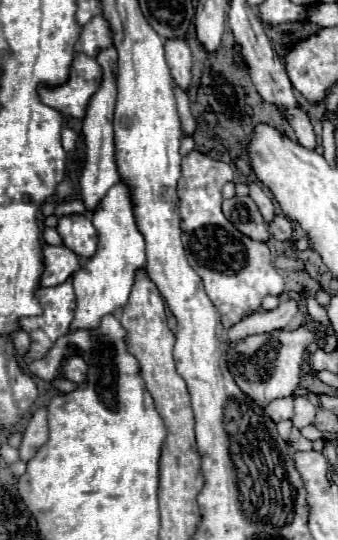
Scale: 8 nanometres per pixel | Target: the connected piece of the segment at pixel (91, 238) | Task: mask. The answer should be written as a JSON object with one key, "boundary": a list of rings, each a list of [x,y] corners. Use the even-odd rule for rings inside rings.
{"boundary":[[[70,214],[62,216],[56,224],[56,230],[66,248],[74,250],[80,258],[92,258],[98,244],[96,228],[92,226],[90,216],[86,214]]]}

